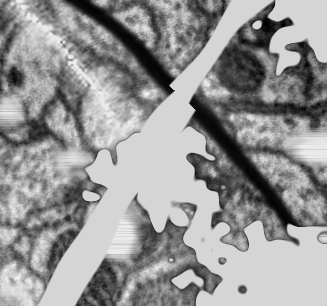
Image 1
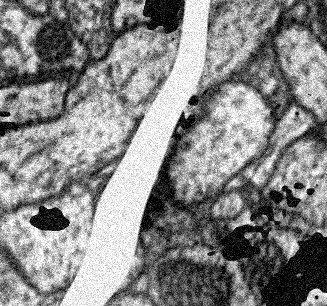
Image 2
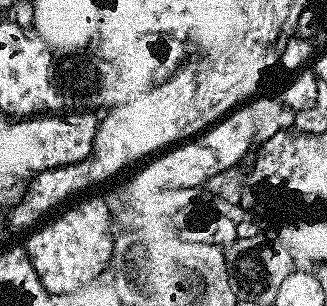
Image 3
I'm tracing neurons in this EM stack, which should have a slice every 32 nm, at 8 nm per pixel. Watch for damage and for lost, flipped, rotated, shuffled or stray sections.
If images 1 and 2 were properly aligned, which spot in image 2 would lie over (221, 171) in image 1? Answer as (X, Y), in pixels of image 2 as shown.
(100, 167)

